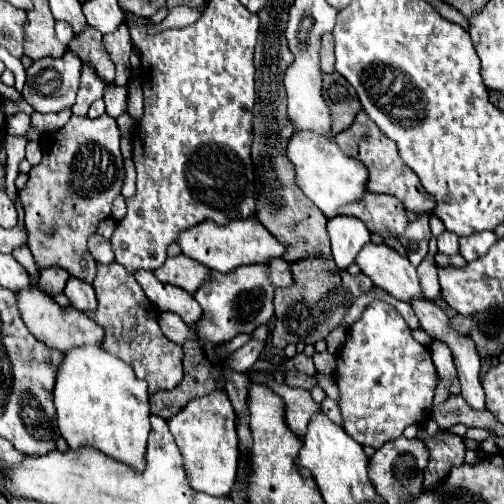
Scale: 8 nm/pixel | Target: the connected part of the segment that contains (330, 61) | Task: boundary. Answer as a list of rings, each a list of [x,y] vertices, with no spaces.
[[[325,34],[321,38],[321,70],[333,72],[335,70],[335,56],[333,56],[333,36]]]

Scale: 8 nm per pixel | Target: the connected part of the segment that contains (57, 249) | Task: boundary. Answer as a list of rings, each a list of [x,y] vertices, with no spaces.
[[[103,114],[95,120],[91,120],[87,116],[71,116],[63,128],[59,128],[51,134],[43,134],[43,136],[45,138],[39,140],[41,150],[43,150],[43,160],[31,168],[29,182],[25,184],[23,190],[19,190],[19,198],[25,208],[29,250],[33,252],[33,258],[35,258],[39,270],[49,268],[49,266],[59,266],[59,268],[65,268],[71,276],[81,278],[83,282],[91,284],[97,274],[97,264],[89,256],[87,240],[97,230],[99,222],[109,218],[113,198],[121,194],[123,176],[125,176],[123,158],[119,152],[121,134],[119,134],[115,118]]]

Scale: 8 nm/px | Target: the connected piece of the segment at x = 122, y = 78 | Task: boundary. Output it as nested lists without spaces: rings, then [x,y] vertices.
[[[121,24],[115,32],[105,34],[103,36],[103,44],[113,60],[113,64],[117,66],[117,76],[115,76],[115,84],[117,86],[127,86],[129,76],[131,76],[131,64],[129,64],[129,56],[131,56],[131,36],[125,24]]]

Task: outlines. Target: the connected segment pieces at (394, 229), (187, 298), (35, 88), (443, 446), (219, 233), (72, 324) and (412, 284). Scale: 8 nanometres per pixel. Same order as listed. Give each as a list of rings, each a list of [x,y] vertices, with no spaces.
[[[365,192],[365,196],[357,200],[357,204],[347,204],[345,208],[341,208],[341,214],[357,216],[359,220],[363,220],[369,232],[377,232],[383,238],[397,238],[397,234],[401,234],[409,224],[407,210],[401,208],[399,200],[387,194]]]
[[[139,270],[135,274],[135,280],[139,282],[145,296],[151,300],[151,304],[155,308],[159,308],[163,312],[165,310],[175,312],[181,316],[181,320],[185,320],[185,324],[191,324],[191,326],[201,318],[201,314],[203,314],[201,306],[189,292],[155,280],[153,272],[147,272],[147,270]]]
[[[69,50],[61,58],[51,58],[51,56],[41,58],[27,68],[23,98],[41,114],[71,108],[75,104],[75,96],[79,88],[79,70],[81,70],[81,60],[79,56],[73,56],[73,52]]]
[[[439,430],[435,436],[425,440],[425,446],[431,452],[429,466],[425,470],[425,488],[433,488],[433,484],[439,484],[453,466],[463,464],[465,460],[465,444],[463,438],[445,434]]]
[[[249,216],[249,220],[233,220],[233,224],[197,224],[197,228],[187,228],[179,236],[181,252],[199,264],[207,268],[215,268],[219,272],[233,272],[239,266],[245,264],[261,264],[269,262],[271,258],[279,258],[285,254],[285,248],[273,240],[273,234],[267,228],[261,228],[261,222],[255,216]]]
[[[27,288],[27,290],[19,292],[17,300],[19,300],[19,310],[21,310],[21,318],[23,318],[25,326],[37,340],[43,340],[49,348],[55,348],[65,354],[77,346],[89,346],[89,344],[101,346],[101,340],[105,336],[103,328],[99,324],[95,324],[91,318],[87,318],[83,312],[77,312],[71,306],[61,308],[51,296],[43,294],[37,288]]]
[[[365,244],[357,254],[355,264],[377,288],[383,288],[397,300],[421,298],[421,286],[415,266],[387,244]]]

